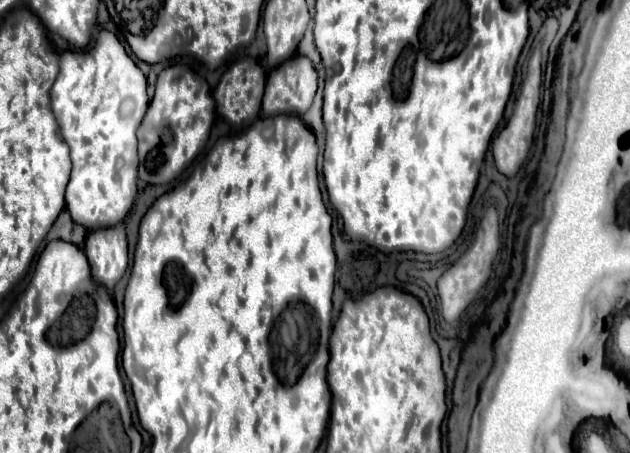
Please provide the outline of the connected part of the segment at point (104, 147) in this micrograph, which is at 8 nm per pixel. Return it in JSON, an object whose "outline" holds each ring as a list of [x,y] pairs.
{"outline":[[[100,31],[96,45],[88,53],[62,53],[60,73],[52,85],[52,111],[58,119],[60,133],[70,147],[72,175],[66,187],[66,209],[72,213],[74,221],[86,229],[116,227],[124,223],[130,213],[136,193],[138,193],[138,139],[136,131],[140,119],[144,119],[148,109],[146,77],[128,57],[126,49],[120,45],[118,37],[110,31]]]}

